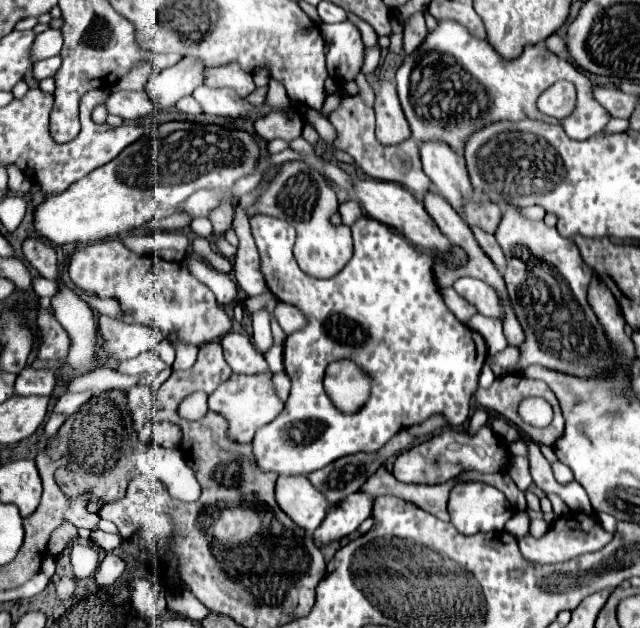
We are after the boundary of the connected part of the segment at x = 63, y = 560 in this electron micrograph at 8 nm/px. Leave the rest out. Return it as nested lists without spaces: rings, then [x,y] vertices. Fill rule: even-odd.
[[[64,550],[64,552],[56,558],[56,572],[58,572],[58,570],[62,570],[60,578],[62,578],[62,576],[74,578],[74,574],[72,574],[72,566],[70,566],[70,556],[68,556],[68,550]],[[64,570],[66,570],[66,572],[64,572]]]

